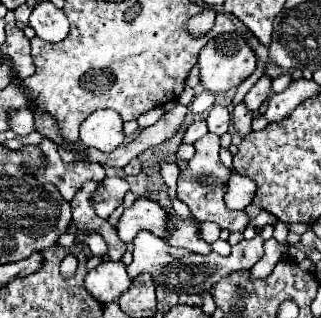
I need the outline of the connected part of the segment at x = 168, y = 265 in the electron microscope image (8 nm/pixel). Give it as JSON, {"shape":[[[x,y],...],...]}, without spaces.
{"shape":[[[142,230],[134,238],[134,252],[132,252],[134,260],[128,266],[128,274],[136,278],[138,274],[148,272],[156,286],[162,286],[176,294],[200,294],[202,290],[210,290],[210,286],[214,286],[220,280],[220,276],[226,276],[236,270],[250,270],[264,254],[262,242],[264,242],[262,236],[256,234],[252,240],[242,240],[240,244],[232,246],[230,256],[220,256],[216,252],[200,256],[200,254],[192,254],[182,248],[172,248],[164,238]]]}

